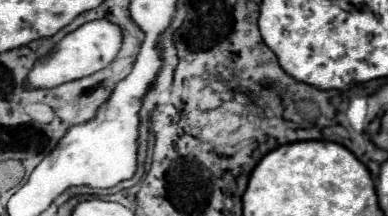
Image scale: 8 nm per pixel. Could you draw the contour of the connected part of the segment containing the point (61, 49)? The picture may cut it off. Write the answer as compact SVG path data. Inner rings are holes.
M96 19L90 23L84 23L76 31L68 33L44 59L36 61L34 69L26 77L26 87L56 87L68 81L76 81L82 77L88 77L102 67L106 67L120 51L122 47L122 29L116 23L110 23L108 19Z

